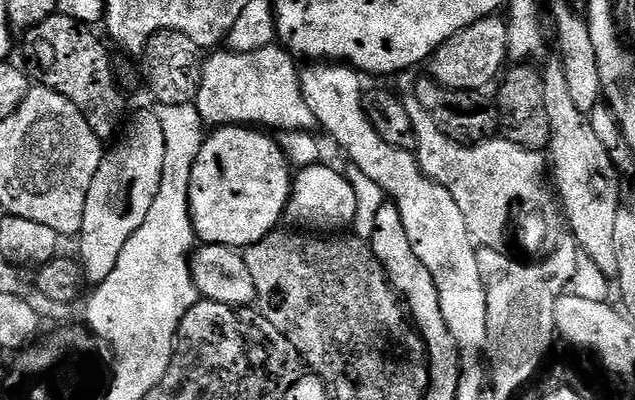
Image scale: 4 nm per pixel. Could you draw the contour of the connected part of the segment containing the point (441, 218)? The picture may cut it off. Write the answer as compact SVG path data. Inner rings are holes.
M309 62L300 69L299 75L301 77L301 94L303 96L303 102L307 104L307 110L311 112L314 121L319 125L319 128L321 124L322 130L325 131L347 155L349 155L350 162L353 163L371 183L378 184L378 186L389 195L386 197L388 197L392 204L399 210L399 214L401 215L401 229L407 234L407 242L411 246L415 258L419 258L419 262L423 262L427 274L431 274L431 278L435 282L435 290L439 294L439 310L441 311L441 316L445 319L445 327L448 335L451 337L451 340L461 340L461 345L456 348L457 351L462 350L462 348L469 348L469 352L477 352L477 336L481 336L481 308L487 308L487 294L485 293L485 287L479 278L479 272L475 263L475 248L470 241L467 226L463 222L463 214L459 214L455 202L444 188L440 188L440 186L433 183L433 181L425 179L424 174L422 174L420 168L417 167L417 161L412 151L391 146L387 142L383 142L383 138L379 138L379 134L375 134L375 130L371 124L367 122L365 111L361 106L361 97L363 95L363 87L361 88L361 80L363 80L362 73L358 72L355 68L350 68L349 65L344 62Z

